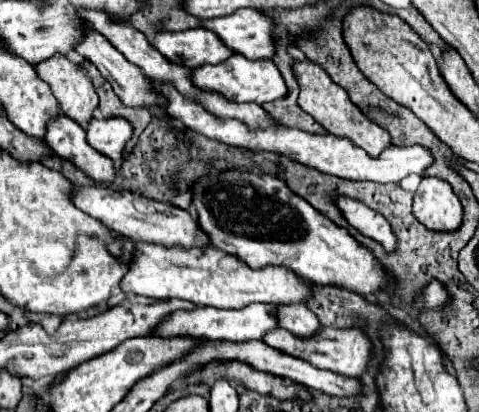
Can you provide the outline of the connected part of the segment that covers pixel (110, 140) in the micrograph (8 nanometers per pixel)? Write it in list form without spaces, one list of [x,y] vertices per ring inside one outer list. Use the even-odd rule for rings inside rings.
[[[120,117],[116,119],[92,119],[86,127],[86,141],[92,149],[112,159],[116,165],[122,159],[122,149],[132,137],[132,125]]]

